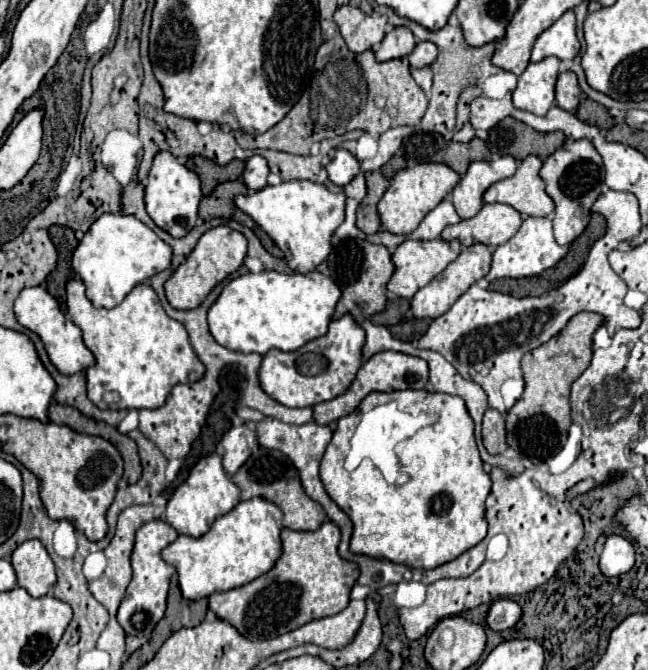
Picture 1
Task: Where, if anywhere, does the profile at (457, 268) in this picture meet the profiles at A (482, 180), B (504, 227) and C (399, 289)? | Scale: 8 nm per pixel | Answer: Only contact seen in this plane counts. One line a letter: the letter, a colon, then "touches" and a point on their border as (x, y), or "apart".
A: apart
B: touches (479, 243)
C: touches (436, 275)

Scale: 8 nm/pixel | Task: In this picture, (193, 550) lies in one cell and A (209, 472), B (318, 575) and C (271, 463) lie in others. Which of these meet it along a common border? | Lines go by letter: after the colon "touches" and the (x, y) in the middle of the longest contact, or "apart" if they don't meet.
A: touches (210, 525)
B: touches (258, 575)
C: touches (269, 501)

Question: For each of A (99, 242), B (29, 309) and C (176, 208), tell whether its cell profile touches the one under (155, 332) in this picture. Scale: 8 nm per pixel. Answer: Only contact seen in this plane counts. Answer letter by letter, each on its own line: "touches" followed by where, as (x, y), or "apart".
A: touches (105, 307)
B: touches (83, 339)
C: apart

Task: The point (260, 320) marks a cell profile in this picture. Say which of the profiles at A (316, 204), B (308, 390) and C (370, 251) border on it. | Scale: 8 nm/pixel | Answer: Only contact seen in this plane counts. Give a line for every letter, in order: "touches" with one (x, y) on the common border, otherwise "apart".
A: touches (303, 272)
B: touches (302, 345)
C: touches (339, 296)

